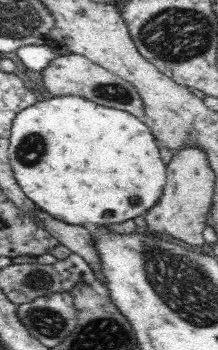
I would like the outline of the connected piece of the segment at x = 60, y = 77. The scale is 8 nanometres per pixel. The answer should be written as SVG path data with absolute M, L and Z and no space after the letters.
M67 54L67 56L59 56L57 60L53 60L53 64L49 64L43 72L43 80L45 80L45 86L51 94L55 96L63 96L63 94L81 94L93 102L99 102L103 106L109 106L109 108L119 108L119 110L125 110L125 112L131 112L139 118L145 116L145 102L143 102L143 96L139 94L139 90L115 76L113 72L109 72L107 68L103 68L101 64L89 60L87 56L79 56L79 54Z

